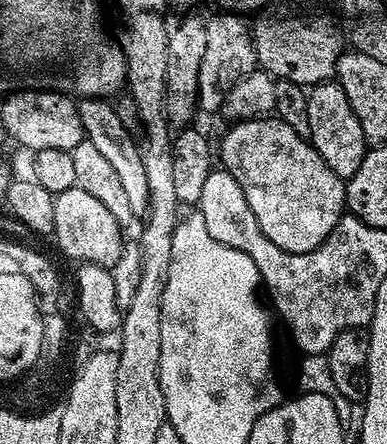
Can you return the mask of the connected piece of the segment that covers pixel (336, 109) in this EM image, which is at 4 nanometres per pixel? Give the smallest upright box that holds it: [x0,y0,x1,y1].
[307,81,369,181]

